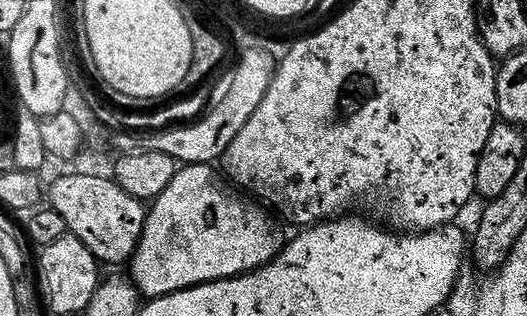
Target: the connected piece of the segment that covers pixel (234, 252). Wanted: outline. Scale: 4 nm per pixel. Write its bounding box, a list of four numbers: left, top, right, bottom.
[130,165,275,300]

